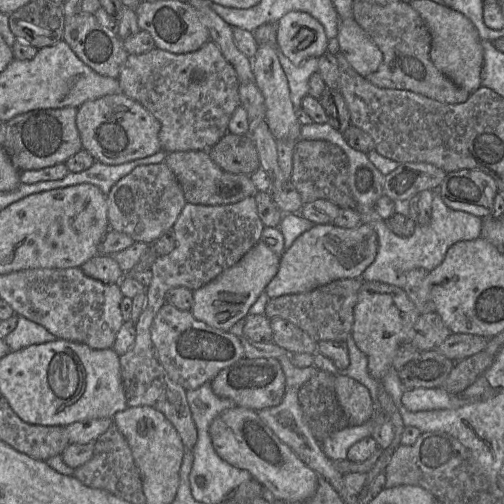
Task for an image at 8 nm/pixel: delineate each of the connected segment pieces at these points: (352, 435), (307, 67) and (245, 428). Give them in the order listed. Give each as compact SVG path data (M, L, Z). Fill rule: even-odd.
M377 411L368 421L360 425L349 425L321 442L324 454L331 459L346 459L347 451L355 442L371 436L377 423Z
M277 44L272 46L287 76L291 101L297 111L302 106L303 98L308 95L310 76L318 72L319 58L308 58L296 66L281 52Z
M236 406L220 413L209 427L217 455L230 465L247 470L252 478L284 503L311 498L318 487L319 476L266 426L256 411Z

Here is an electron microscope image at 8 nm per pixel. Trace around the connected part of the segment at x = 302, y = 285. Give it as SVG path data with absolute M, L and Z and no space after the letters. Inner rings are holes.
M332 223L315 224L281 255L279 271L266 286L264 293L271 299L310 292L339 279L360 278L363 271L374 261L377 249L378 237L369 224L361 223L355 228L341 228Z

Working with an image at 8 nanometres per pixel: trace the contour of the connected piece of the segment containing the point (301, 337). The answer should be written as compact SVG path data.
M275 317L270 319L273 343L288 353L317 353L317 342L291 322Z

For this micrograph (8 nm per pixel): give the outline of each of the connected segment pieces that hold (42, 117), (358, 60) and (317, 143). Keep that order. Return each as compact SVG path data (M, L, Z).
M77 107L38 109L19 114L6 123L2 148L19 171L39 170L64 163L82 149L76 126Z
M354 18L339 21L336 39L339 52L359 75L366 78L378 70L383 54Z
M297 140L293 151L290 183L300 194L303 204L324 199L339 208L355 209L356 202L348 185L348 157L336 144L325 140Z

